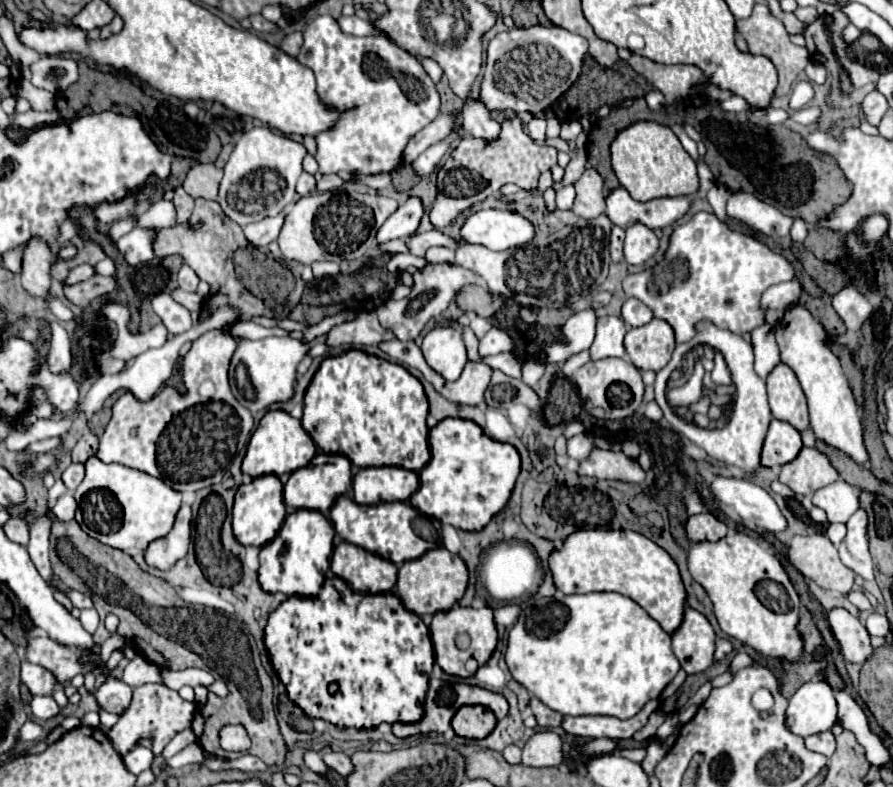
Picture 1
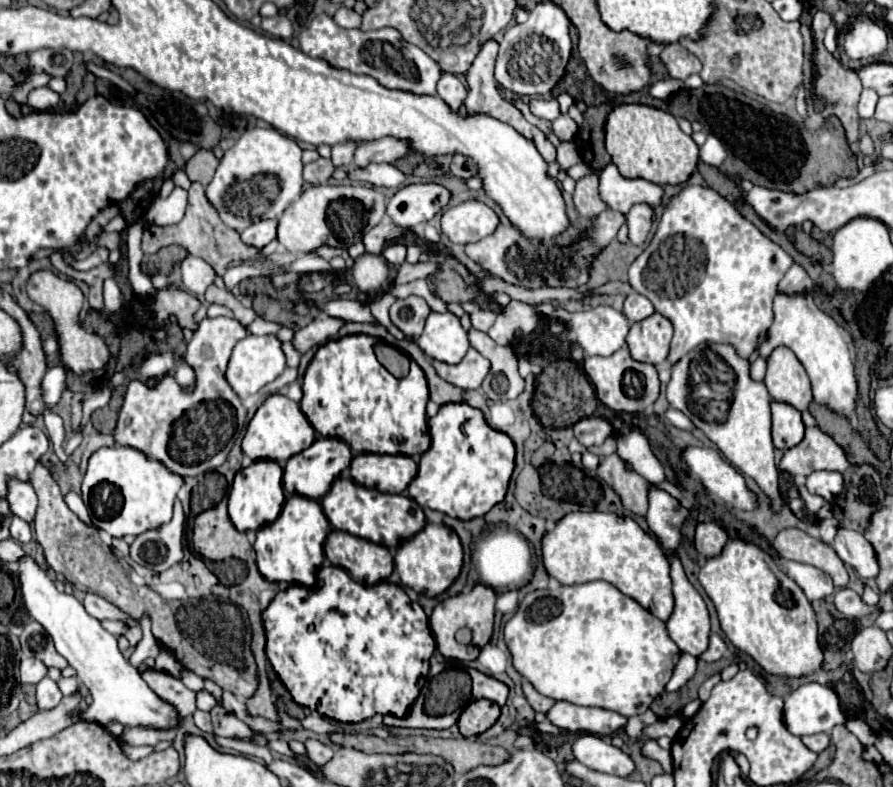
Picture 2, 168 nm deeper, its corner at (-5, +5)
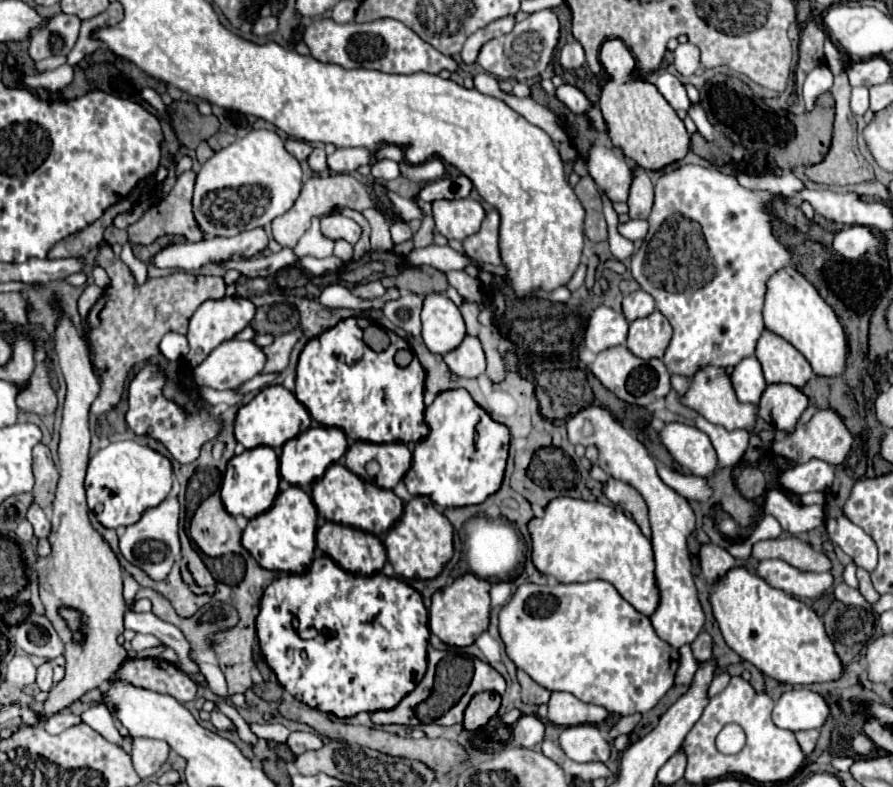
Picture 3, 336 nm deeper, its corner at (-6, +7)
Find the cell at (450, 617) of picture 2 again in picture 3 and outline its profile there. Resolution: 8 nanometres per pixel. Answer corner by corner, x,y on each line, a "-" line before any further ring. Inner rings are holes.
471,573
457,579
453,585
437,591
431,599
429,607
429,629
449,647
469,647
475,639
487,631
489,627
489,611
491,611
491,597
489,597
489,581
479,579

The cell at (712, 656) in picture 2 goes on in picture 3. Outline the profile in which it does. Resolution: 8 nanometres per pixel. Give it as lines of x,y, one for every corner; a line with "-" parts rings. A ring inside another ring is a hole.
703,631
691,643
691,649
693,649
693,655
699,663
707,663
707,659
713,659
713,637
707,631

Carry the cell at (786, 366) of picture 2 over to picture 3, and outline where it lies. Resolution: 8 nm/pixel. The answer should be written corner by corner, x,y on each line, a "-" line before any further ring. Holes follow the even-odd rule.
763,331
759,343
757,343
757,351
755,351
757,359
763,365
763,373
765,373
765,381
769,385
773,383
789,383
793,387
803,389
809,379
813,377
811,365
807,363
807,359
783,337
771,333
771,331

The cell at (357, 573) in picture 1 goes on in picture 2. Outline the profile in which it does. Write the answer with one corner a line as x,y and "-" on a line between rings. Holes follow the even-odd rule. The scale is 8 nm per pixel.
332,529
326,537
324,553
332,565
346,569
352,579
364,585
386,581
394,571
394,557
386,547
346,531

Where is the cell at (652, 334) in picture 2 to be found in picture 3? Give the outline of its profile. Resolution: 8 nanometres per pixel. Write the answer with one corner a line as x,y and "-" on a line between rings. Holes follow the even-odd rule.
653,311
649,317
637,319
629,325
627,347
633,355
641,359
653,357
661,359
669,341
671,341
671,325
659,311

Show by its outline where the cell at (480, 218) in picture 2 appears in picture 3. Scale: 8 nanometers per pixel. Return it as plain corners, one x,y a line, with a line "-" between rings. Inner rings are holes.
465,197
455,201
435,201
433,219
437,231
447,239
463,241
469,235
475,235
485,219
485,209
479,201

